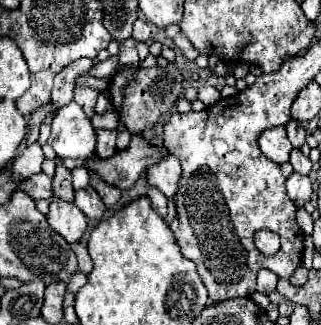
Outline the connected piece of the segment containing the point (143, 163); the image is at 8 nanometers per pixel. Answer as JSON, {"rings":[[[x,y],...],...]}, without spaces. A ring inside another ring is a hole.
{"rings":[[[133,134],[127,150],[113,154],[111,158],[91,158],[85,162],[89,172],[95,172],[103,182],[117,186],[121,190],[133,188],[139,176],[157,160],[165,156],[165,148],[151,146],[141,134]]]}

